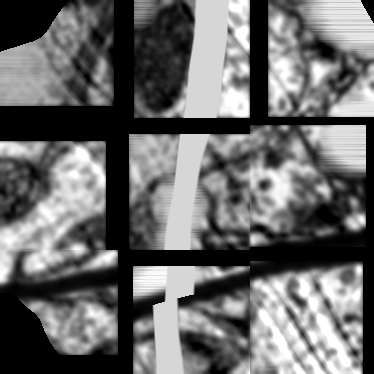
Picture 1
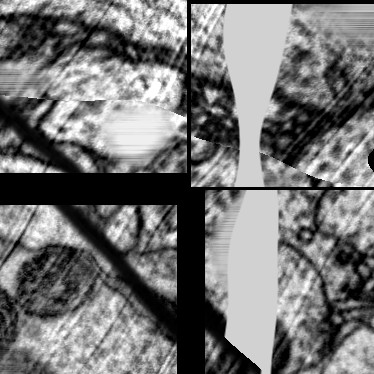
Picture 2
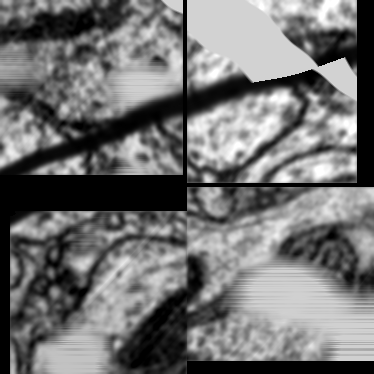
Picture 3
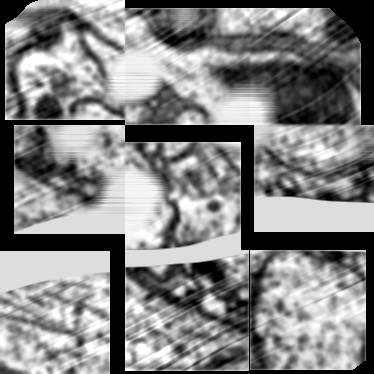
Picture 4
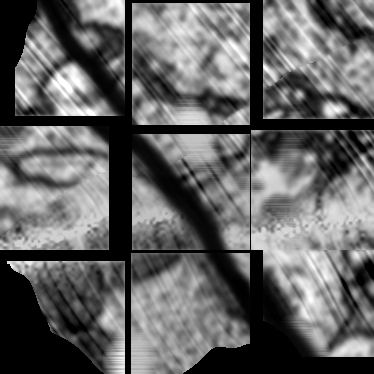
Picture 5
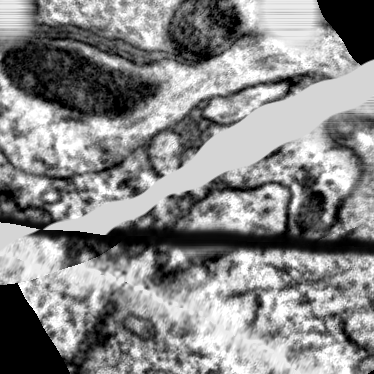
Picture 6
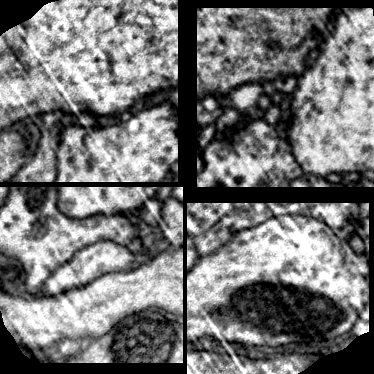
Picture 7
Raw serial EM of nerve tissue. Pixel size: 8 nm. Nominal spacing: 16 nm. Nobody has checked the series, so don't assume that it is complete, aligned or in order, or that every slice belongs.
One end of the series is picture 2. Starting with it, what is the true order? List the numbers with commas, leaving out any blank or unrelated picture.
2, 6, 4, 7, 1, 5, 3

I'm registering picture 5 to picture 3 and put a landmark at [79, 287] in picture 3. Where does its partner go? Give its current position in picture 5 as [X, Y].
[351, 278]

